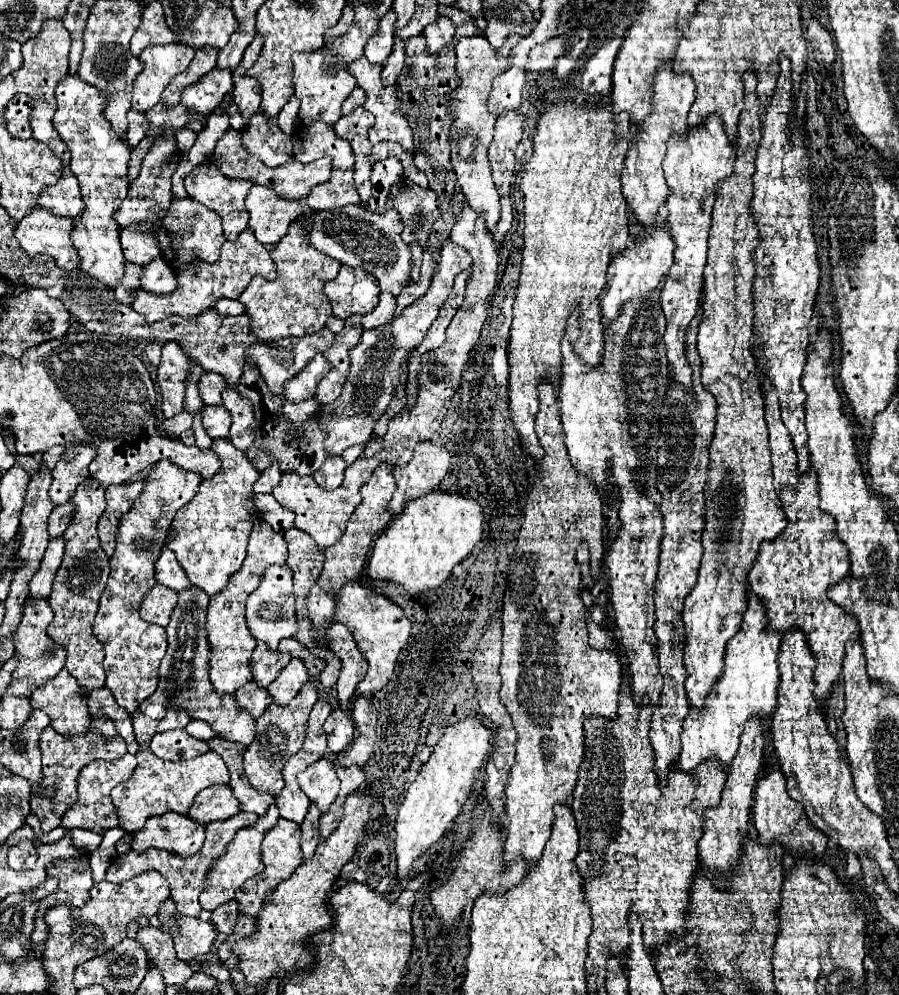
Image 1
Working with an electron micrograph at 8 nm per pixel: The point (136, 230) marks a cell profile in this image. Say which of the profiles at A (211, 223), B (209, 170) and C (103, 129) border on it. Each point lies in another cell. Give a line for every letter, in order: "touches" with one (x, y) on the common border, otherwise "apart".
A: touches (157, 240)
B: apart
C: touches (120, 245)

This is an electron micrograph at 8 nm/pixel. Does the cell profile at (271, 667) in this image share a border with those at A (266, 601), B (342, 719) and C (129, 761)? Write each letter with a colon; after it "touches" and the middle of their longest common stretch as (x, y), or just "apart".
A: touches (266, 645)
B: apart
C: apart

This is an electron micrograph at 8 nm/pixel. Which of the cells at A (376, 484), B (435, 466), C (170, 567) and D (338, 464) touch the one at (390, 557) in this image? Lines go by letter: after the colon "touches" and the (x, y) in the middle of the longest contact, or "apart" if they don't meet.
A: touches (374, 543)
B: touches (416, 498)
C: apart
D: apart

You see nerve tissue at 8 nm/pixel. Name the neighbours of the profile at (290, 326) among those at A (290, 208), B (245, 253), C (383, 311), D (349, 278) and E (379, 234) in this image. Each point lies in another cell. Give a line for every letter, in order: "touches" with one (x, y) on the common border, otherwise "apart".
A: touches (288, 228)
B: touches (262, 275)
C: apart
D: touches (326, 293)
E: touches (314, 245)

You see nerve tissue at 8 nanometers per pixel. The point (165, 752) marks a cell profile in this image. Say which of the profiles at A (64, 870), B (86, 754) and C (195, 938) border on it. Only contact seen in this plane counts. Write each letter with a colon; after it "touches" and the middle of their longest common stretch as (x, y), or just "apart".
A: apart
B: apart
C: apart

